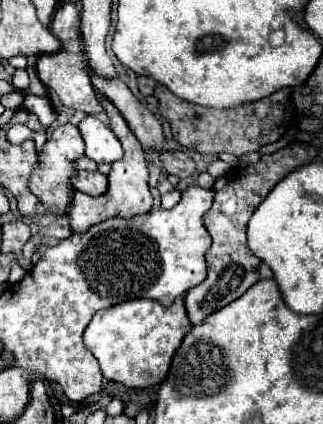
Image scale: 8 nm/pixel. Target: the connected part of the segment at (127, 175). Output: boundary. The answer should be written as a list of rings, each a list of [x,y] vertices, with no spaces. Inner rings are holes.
[[[98,95],[98,99],[100,99],[100,103],[104,105],[104,109],[106,109],[106,113],[110,117],[112,131],[118,135],[118,139],[120,139],[120,143],[124,147],[124,157],[120,161],[112,163],[112,171],[108,173],[110,187],[108,187],[108,191],[104,195],[100,195],[100,197],[90,197],[86,193],[76,193],[74,195],[72,209],[68,211],[72,233],[84,233],[92,225],[96,225],[100,221],[106,221],[106,219],[112,219],[112,217],[134,217],[134,215],[148,213],[152,209],[152,195],[150,195],[150,189],[148,189],[148,167],[146,167],[144,153],[142,153],[142,145],[134,137],[134,133],[128,129],[126,121],[118,113],[118,109],[108,99],[104,99],[102,95]]]

